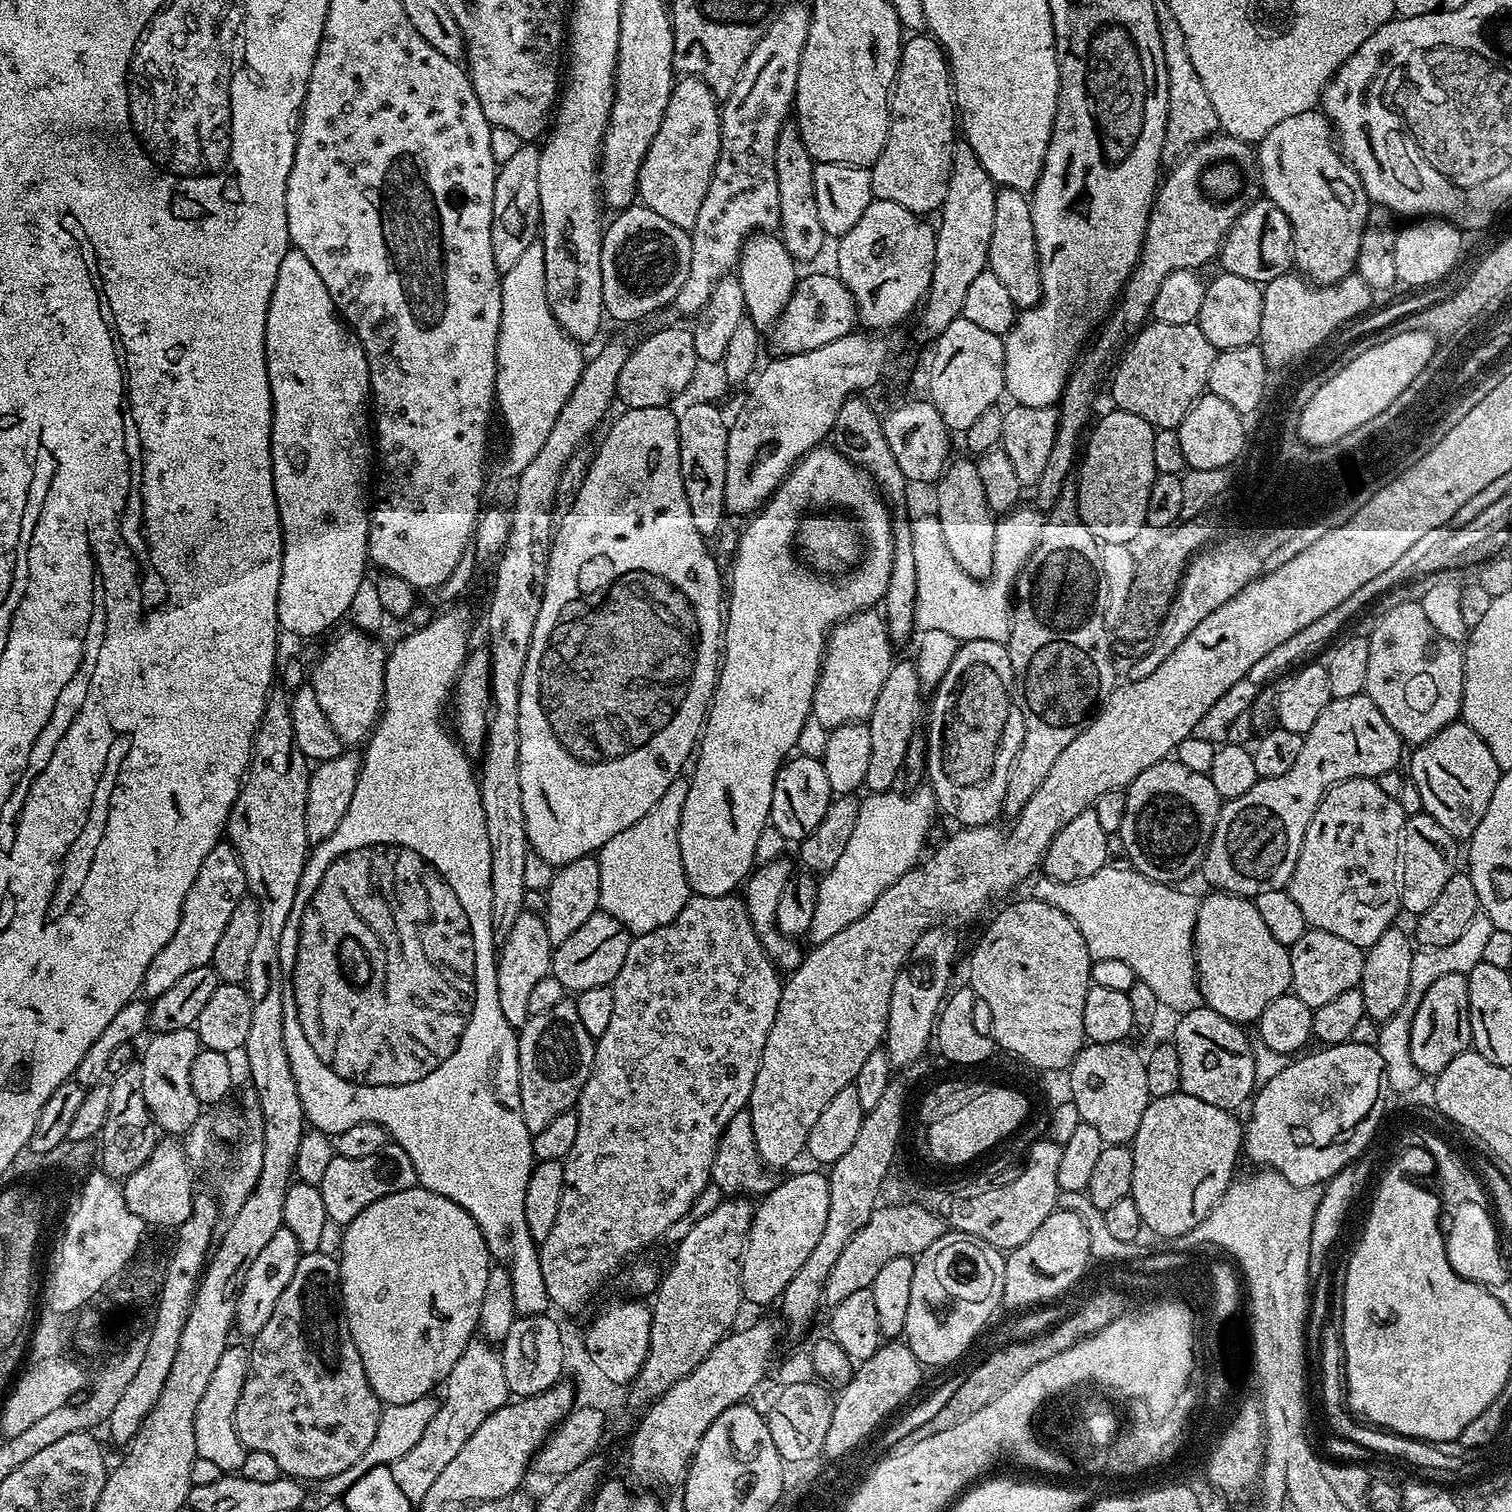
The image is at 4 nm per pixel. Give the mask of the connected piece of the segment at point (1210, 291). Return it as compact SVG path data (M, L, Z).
M1221 271L1219 275L1205 283L1202 310L1198 310L1196 319L1202 334L1206 334L1206 342L1213 344L1217 350L1257 343L1262 326L1263 287L1250 282L1250 278L1238 278L1238 274Z

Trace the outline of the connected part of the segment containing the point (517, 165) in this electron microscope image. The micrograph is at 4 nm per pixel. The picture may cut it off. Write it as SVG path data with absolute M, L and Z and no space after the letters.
M524 142L511 159L496 169L494 206L490 222L490 246L494 246L494 266L502 274L518 266L518 258L526 254L526 246L537 243L540 230L540 199L538 198L538 158L540 148Z

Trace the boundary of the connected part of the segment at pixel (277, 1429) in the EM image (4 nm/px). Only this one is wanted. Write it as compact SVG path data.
M305 1252L301 1255L298 1266L294 1266L294 1278L290 1278L290 1283L282 1294L278 1294L278 1302L274 1302L274 1310L270 1318L266 1318L266 1326L254 1337L250 1344L248 1353L248 1373L245 1378L245 1385L242 1386L241 1397L238 1398L236 1413L234 1414L234 1426L238 1438L249 1452L262 1450L265 1454L270 1454L274 1462L278 1462L281 1473L285 1477L295 1478L301 1482L319 1482L330 1478L334 1474L342 1474L349 1466L354 1466L366 1450L370 1450L370 1442L374 1442L374 1430L378 1430L378 1422L382 1411L382 1401L373 1394L368 1387L368 1380L364 1376L364 1371L358 1358L358 1350L350 1338L350 1330L344 1322L340 1302L340 1266L336 1256L327 1256L318 1252Z

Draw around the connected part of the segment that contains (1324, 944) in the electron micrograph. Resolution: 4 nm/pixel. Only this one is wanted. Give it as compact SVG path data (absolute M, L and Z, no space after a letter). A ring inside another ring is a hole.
M1309 928L1298 942L1291 944L1290 951L1290 992L1302 998L1306 1006L1317 1008L1338 998L1338 994L1343 994L1345 990L1359 988L1365 949L1354 946L1354 942L1346 942L1346 938L1338 938L1338 934L1330 934L1326 930Z

